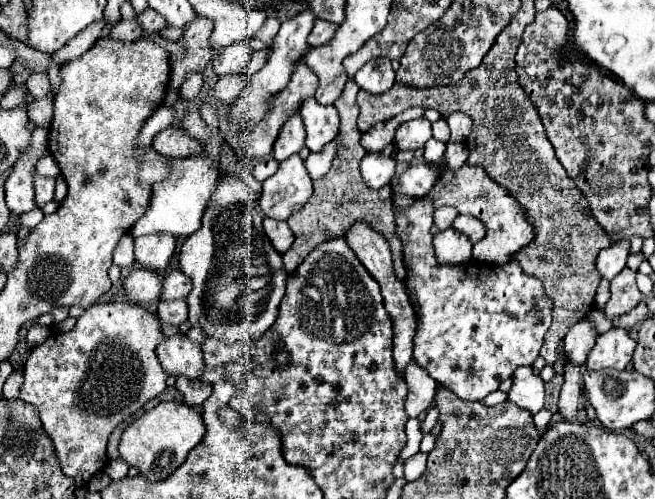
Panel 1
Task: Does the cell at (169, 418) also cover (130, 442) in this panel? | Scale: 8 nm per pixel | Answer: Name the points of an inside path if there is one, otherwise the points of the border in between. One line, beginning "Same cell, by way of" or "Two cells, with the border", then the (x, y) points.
Same cell, by way of (149, 433)

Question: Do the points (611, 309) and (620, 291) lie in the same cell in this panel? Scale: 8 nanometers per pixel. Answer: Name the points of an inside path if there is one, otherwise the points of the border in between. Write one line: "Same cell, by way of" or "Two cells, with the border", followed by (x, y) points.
Same cell, by way of (615, 300)

